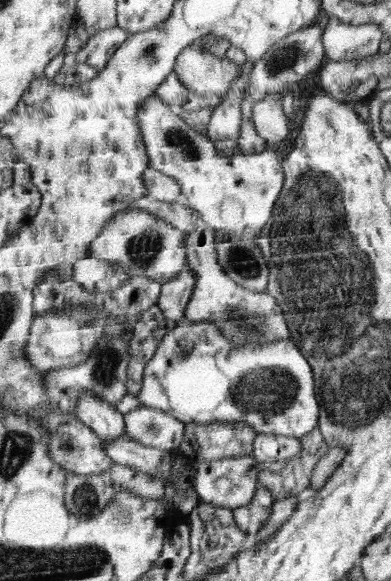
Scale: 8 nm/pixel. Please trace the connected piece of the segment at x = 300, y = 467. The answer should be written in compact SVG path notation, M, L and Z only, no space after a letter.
M319 428L301 437L300 441L300 454L287 460L259 464L259 482L272 490L276 502L312 487L314 468L331 449Z

